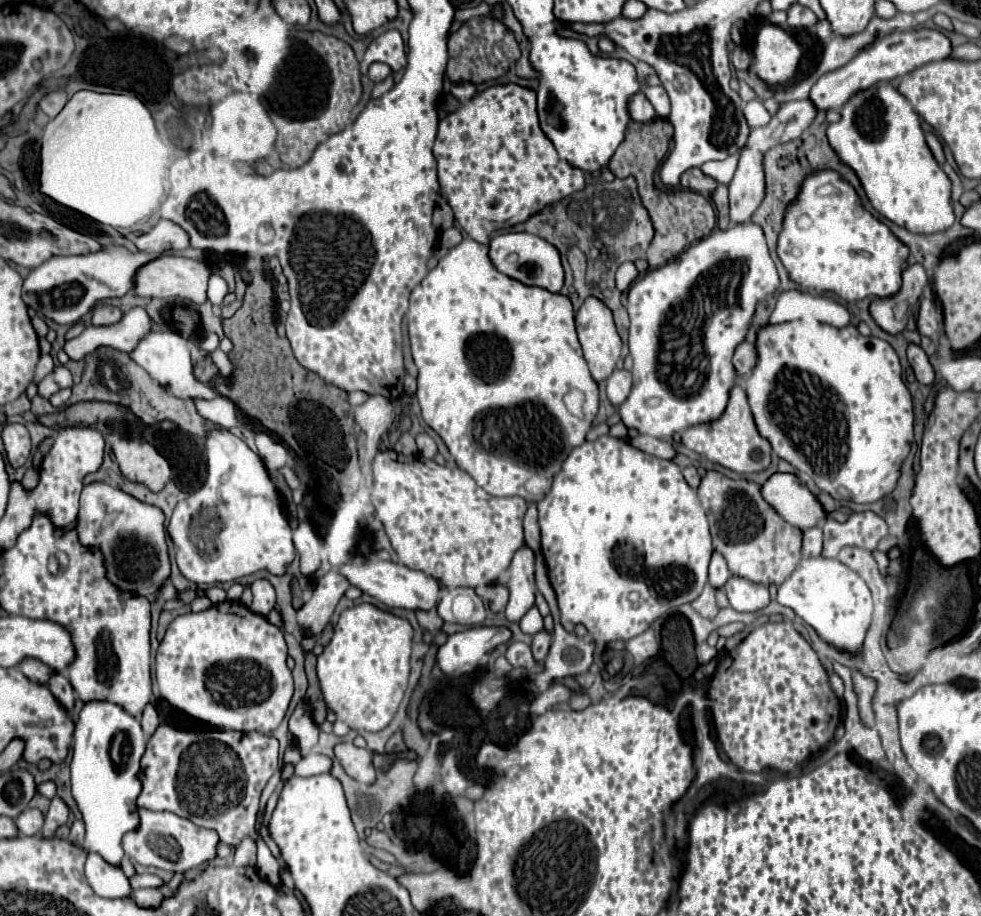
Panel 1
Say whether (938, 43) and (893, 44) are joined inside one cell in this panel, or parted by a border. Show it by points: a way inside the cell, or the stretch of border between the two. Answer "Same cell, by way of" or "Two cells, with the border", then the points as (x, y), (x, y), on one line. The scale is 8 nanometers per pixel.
Same cell, by way of (907, 39), (898, 35)

